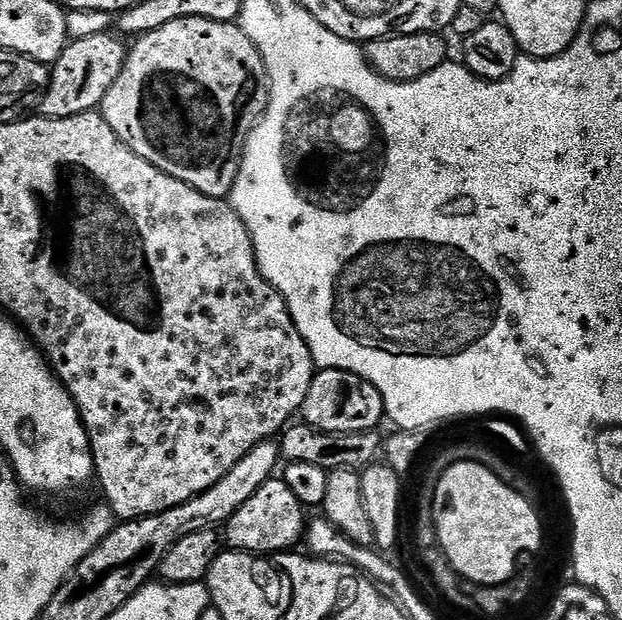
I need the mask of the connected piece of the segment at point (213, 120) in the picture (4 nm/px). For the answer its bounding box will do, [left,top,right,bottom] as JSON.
[101,18,269,199]

